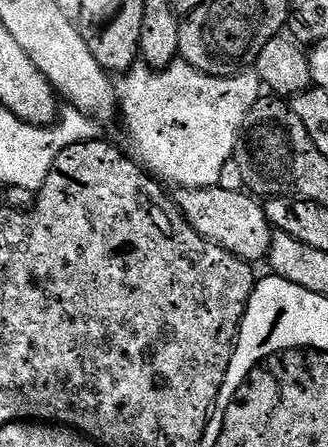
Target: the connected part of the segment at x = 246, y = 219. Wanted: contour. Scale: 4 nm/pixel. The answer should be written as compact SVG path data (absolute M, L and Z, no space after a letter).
M219 187L210 189L177 188L174 193L180 214L206 239L218 243L226 251L241 257L249 263L263 262L268 256L272 242L273 227L266 219L263 204L247 192L222 191Z

